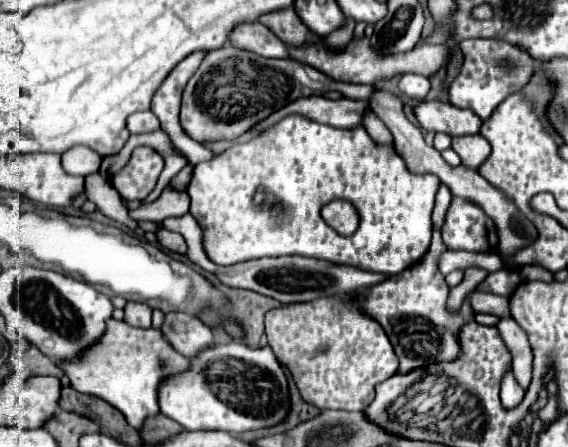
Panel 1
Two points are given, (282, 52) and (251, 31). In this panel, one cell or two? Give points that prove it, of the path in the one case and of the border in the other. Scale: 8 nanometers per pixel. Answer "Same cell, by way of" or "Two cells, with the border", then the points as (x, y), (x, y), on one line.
Same cell, by way of (266, 52)

